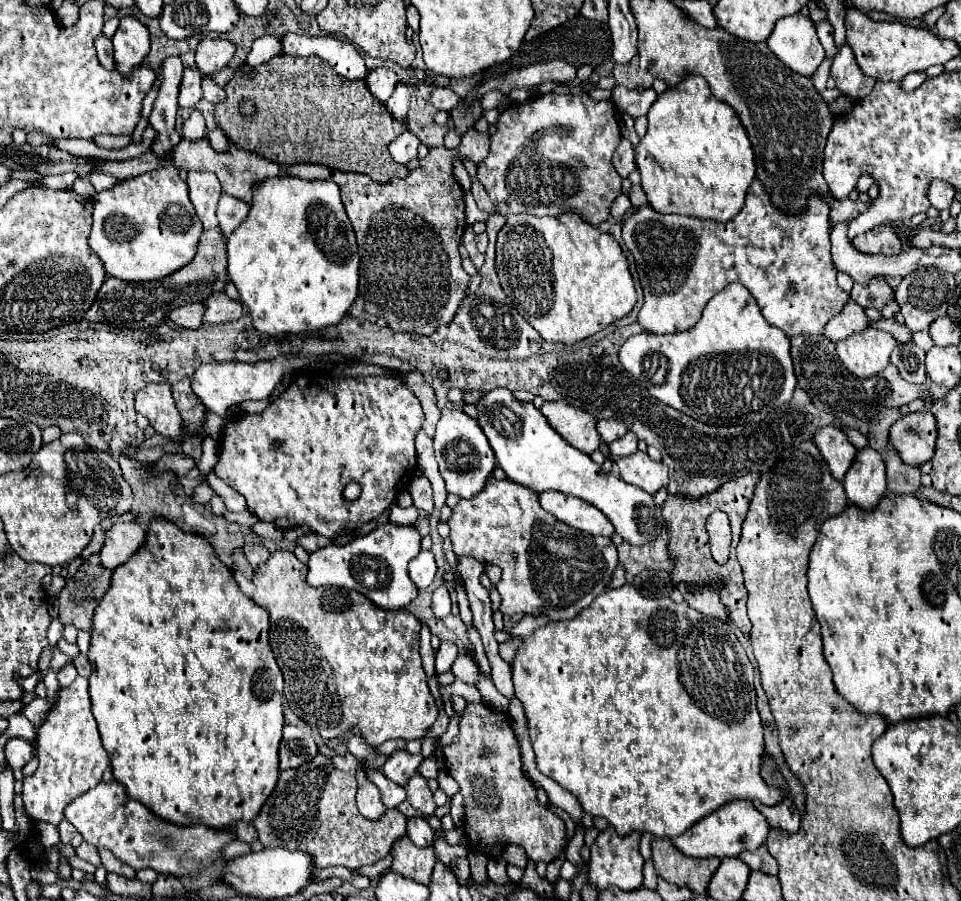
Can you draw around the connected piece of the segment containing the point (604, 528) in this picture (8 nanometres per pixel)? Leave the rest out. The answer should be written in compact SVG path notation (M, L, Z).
M548 490L544 494L538 494L538 498L544 510L548 510L560 522L566 522L572 528L584 530L592 536L614 534L612 522L598 508L592 508L592 504L588 504L586 500L564 496L562 492L548 492Z

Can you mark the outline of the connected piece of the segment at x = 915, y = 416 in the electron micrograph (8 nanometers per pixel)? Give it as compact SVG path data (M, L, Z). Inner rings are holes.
M908 412L892 424L888 440L904 464L920 466L934 456L936 420L930 412Z

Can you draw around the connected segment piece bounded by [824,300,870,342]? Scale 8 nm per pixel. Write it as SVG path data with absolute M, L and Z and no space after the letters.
M848 300L844 310L826 324L824 336L828 340L832 340L832 342L838 342L840 338L846 338L846 336L850 336L854 332L866 330L868 326L870 326L870 318L866 316L864 308L854 304L852 300Z

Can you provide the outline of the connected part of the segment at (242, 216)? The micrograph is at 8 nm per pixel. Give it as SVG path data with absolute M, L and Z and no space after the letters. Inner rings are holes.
M222 194L220 202L218 202L218 220L220 220L220 228L224 232L224 236L230 236L248 216L250 212L250 204L246 204L244 200L238 200L234 196Z

